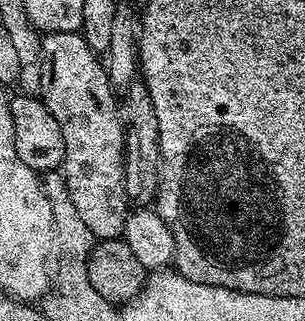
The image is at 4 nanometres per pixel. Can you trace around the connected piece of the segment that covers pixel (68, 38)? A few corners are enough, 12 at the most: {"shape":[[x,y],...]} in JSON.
{"shape":[[79,31],[40,40],[38,95],[70,201],[97,240],[130,210],[124,125]]}

